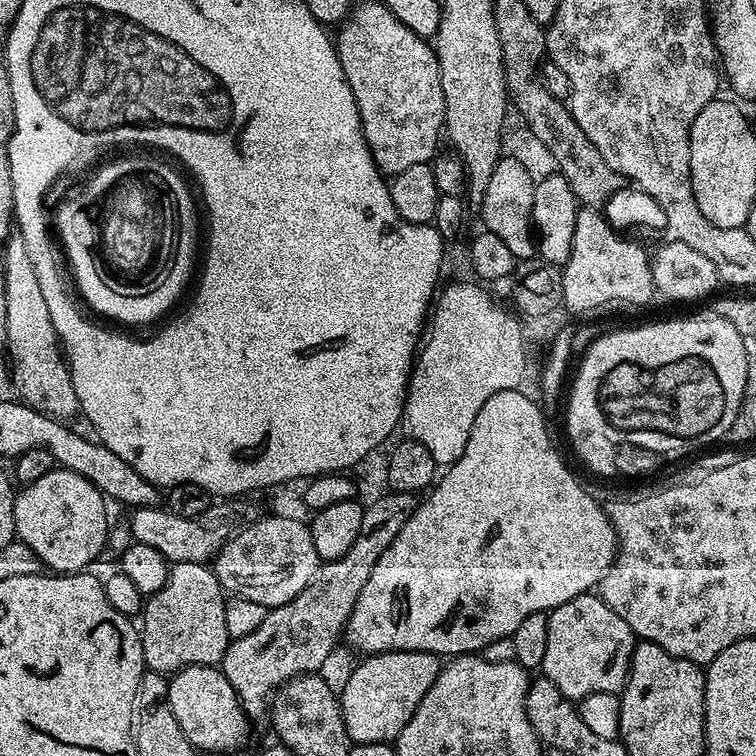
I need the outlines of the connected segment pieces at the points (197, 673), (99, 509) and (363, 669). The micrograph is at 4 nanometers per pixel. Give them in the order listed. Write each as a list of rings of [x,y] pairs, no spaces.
[[[186,666],[168,680],[168,701],[182,734],[192,747],[204,752],[232,752],[248,740],[248,715],[242,710],[234,686],[216,666]]]
[[[59,466],[51,468],[46,474],[42,474],[42,478],[23,485],[15,493],[15,498],[14,526],[18,540],[25,543],[37,555],[45,569],[56,574],[83,572],[92,566],[88,564],[96,564],[99,561],[100,551],[107,542],[110,529],[107,508],[109,505],[106,503],[105,496],[86,478],[82,478],[82,474]]]
[[[377,652],[363,657],[364,660],[348,676],[344,689],[339,689],[340,713],[348,731],[348,738],[353,744],[386,744],[395,741],[400,731],[414,718],[418,702],[426,698],[426,690],[434,686],[442,667],[441,657],[433,652]]]

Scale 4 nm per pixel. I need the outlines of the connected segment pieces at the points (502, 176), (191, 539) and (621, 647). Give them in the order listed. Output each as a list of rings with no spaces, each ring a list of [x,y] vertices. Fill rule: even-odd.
[[[505,155],[496,163],[490,174],[490,182],[486,186],[486,194],[478,205],[478,212],[484,219],[483,227],[487,231],[498,234],[510,254],[514,254],[517,261],[530,260],[537,255],[538,240],[534,235],[532,211],[534,210],[534,190],[536,180],[532,172],[520,160]]]
[[[216,502],[197,517],[179,517],[167,507],[137,508],[131,513],[132,520],[127,521],[132,532],[132,539],[137,544],[154,546],[158,554],[162,554],[172,564],[200,563],[207,565],[216,553],[233,535],[249,522],[257,519],[248,502]]]
[[[584,592],[548,613],[546,658],[540,663],[543,679],[554,682],[566,699],[573,702],[584,700],[590,694],[623,693],[637,643],[630,626],[599,595]]]

